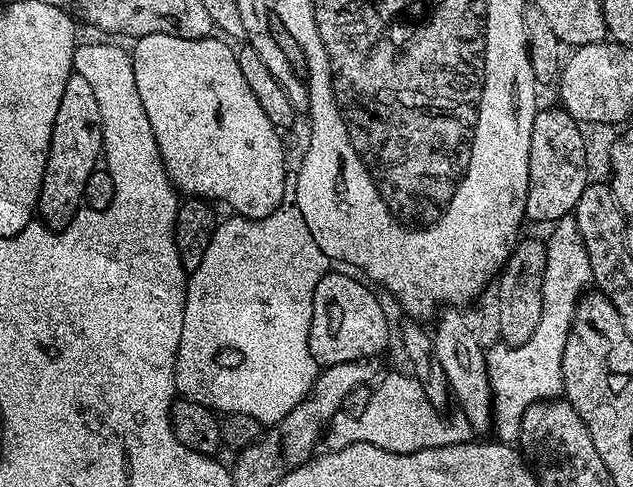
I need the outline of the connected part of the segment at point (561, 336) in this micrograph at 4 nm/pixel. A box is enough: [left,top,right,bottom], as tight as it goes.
[486,218,592,441]

